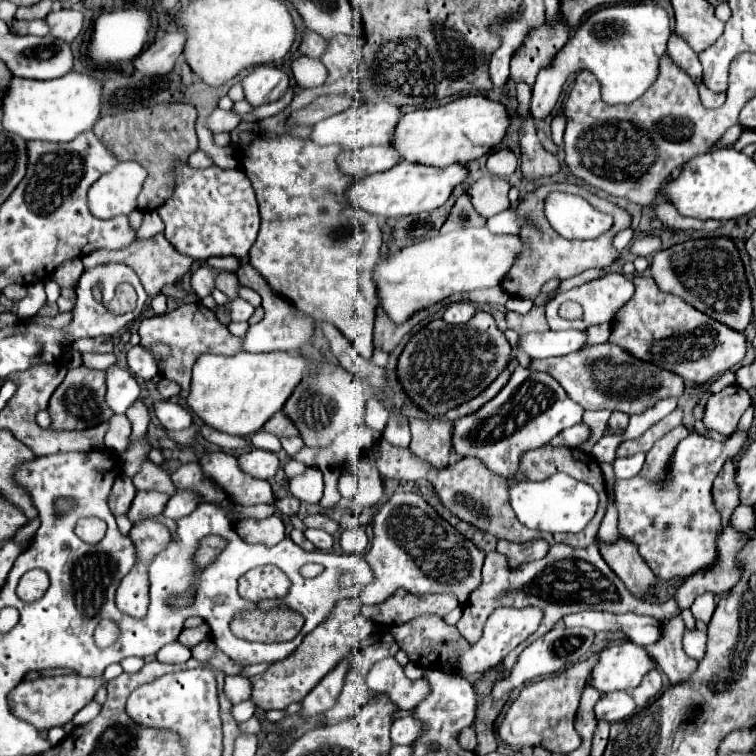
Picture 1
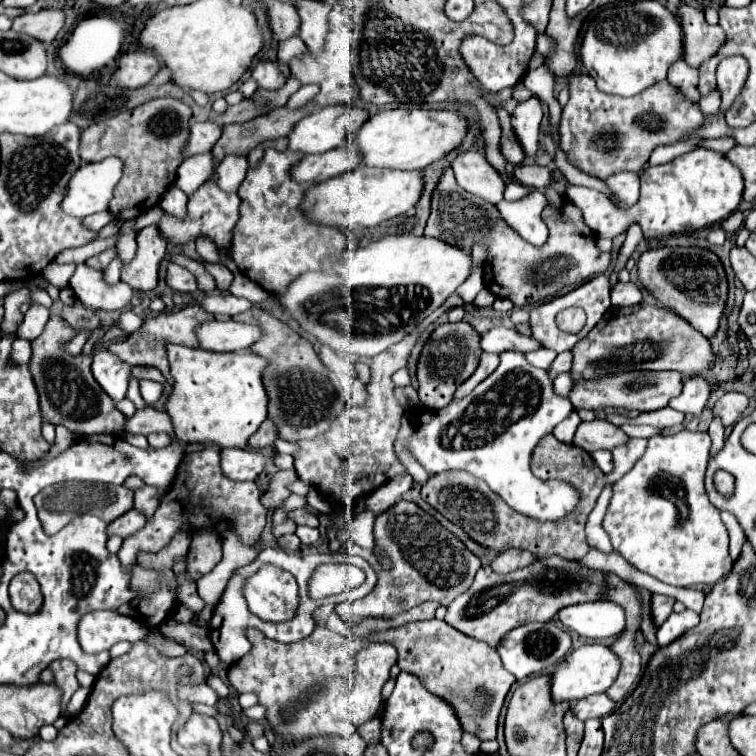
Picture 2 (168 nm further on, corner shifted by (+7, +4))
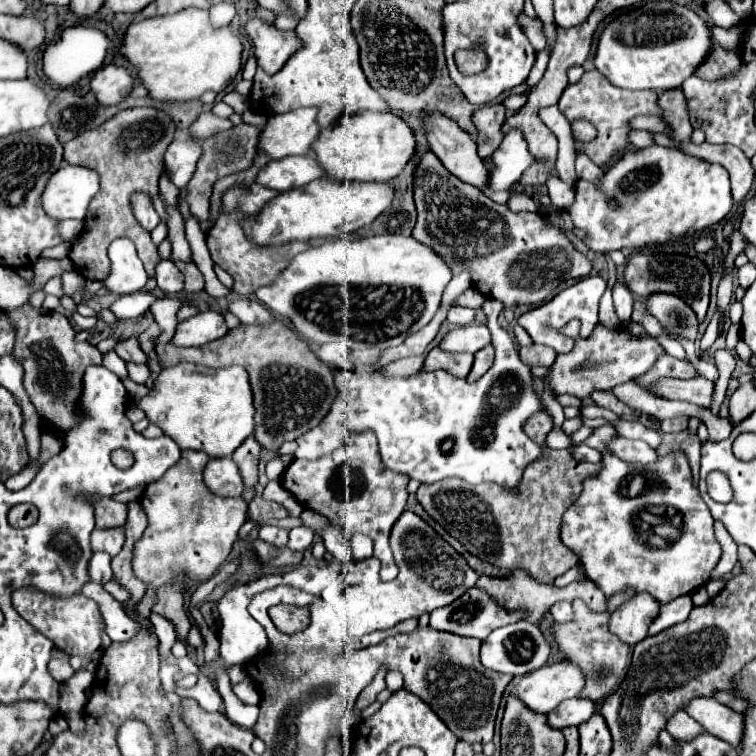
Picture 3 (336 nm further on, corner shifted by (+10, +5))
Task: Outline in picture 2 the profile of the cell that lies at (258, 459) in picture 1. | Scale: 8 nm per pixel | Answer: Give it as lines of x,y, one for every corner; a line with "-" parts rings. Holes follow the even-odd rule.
221,449
221,473
231,481
253,481
265,467
265,453
253,449

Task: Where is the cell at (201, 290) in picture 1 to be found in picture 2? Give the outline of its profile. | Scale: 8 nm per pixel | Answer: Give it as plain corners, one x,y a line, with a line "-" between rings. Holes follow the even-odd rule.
175,263
167,265
165,281
173,291
179,291
179,293
193,293
197,289
197,281
193,273
189,273
185,267
179,267

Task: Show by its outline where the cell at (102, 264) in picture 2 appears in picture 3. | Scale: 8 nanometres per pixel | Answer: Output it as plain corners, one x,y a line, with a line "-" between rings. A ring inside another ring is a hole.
144,106
122,110
102,126
86,130
64,144
64,160
68,164
98,170
102,186
96,198
90,202
84,232
70,252
74,270
86,280
104,280
110,274
110,260
106,250
110,242
120,236
126,236
136,244
138,256
144,262
148,276
154,276
154,266
160,262
158,250
150,240
150,234
136,222
130,198
134,192
148,194
152,202
158,198
158,180
164,170
164,152
174,140
174,132
176,124
170,114
160,108

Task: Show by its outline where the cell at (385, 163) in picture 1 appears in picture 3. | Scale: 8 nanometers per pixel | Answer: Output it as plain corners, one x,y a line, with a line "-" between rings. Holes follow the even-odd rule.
288,156
284,160
268,162
260,170
256,182
272,190
286,192
286,190
304,186
320,176
322,176
322,170
314,156

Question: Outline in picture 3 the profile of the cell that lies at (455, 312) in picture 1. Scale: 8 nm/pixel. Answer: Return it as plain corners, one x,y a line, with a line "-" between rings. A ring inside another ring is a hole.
454,306
448,312
448,322
452,322
454,326
466,326
474,320
474,310
472,308
462,308
462,306

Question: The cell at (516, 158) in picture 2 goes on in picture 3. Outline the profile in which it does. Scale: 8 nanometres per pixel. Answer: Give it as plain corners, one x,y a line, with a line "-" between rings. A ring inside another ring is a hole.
492,104
492,106
484,106
482,110
478,108
472,116
476,128
478,128
478,154
490,156
496,152
496,146
500,146
504,132
502,132
502,124
506,120
506,108
502,104

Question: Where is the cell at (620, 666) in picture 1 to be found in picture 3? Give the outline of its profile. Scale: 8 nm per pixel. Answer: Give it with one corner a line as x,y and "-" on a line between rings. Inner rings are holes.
560,660
526,674
514,688
514,694
530,710
548,714
562,700
578,696
584,690
584,682
584,672
576,664

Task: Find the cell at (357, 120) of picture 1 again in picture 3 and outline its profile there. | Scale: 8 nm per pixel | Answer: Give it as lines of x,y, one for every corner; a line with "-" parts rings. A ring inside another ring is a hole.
298,108
294,112
268,118
262,128
258,146
272,158
280,160
292,154
308,154
312,140
320,134
318,108

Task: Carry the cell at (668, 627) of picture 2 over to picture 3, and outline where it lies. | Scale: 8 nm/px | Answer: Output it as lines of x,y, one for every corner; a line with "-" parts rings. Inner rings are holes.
690,596
674,598
672,602
668,602
668,604
664,604
664,606
660,608
660,614
658,614
658,618
652,622
648,634
654,636
654,634
658,634
658,632
662,632
662,630
666,630
666,628
670,628
670,626
674,626
674,624
684,622
684,620
688,618
688,614
690,614
692,608
694,608
694,604
692,604

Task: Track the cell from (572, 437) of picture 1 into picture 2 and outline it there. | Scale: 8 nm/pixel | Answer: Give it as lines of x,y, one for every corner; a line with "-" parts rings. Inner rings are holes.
595,419
591,423
581,423
573,443
577,447
583,447
587,453
593,453
597,449
615,449
619,445
625,445
631,437
627,433
623,433
617,425
607,423
605,419

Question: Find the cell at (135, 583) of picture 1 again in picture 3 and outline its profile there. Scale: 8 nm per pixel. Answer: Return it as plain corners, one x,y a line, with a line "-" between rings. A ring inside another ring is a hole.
184,450
180,460
176,462
176,466
168,468
168,472
150,484
150,488
144,490
144,494
140,496
140,504
144,506
146,514
148,514
148,528
144,532
144,536
136,542
134,546
134,572
140,580
148,582
148,590
144,594
144,598
132,606
126,608
126,614
130,618
146,618
150,614
150,608
154,604
154,594
160,586
168,584
176,574
184,572
186,578
186,590
190,590
192,586
212,578
220,564
230,556
232,546
236,542
236,534
240,530
240,526
246,522
248,516
248,502
242,496
232,496
232,498
224,498
224,496
216,496
212,494
206,484
204,484
204,466
208,464
210,456
198,450

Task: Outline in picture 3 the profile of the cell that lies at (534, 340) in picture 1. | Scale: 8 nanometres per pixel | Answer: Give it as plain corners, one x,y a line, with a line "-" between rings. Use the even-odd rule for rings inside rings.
472,322
468,326
454,328
446,334
446,338
440,342
440,348
446,352
478,352
484,346
492,344
492,336
488,326

